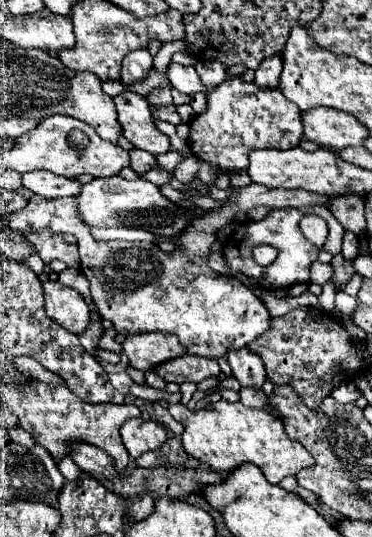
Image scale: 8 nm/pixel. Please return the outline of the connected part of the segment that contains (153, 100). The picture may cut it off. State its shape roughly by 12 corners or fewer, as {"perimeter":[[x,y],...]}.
{"perimeter":[[171,86],[153,88],[147,94],[149,104],[169,106]]}

